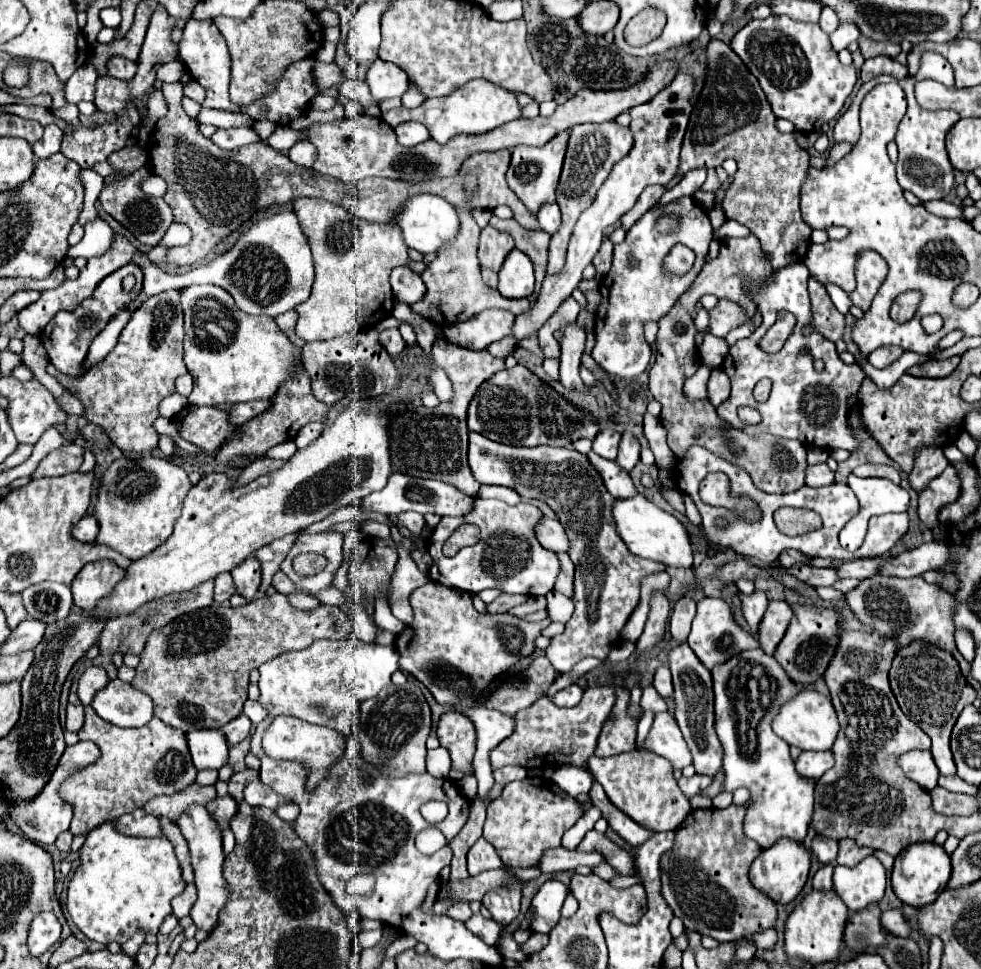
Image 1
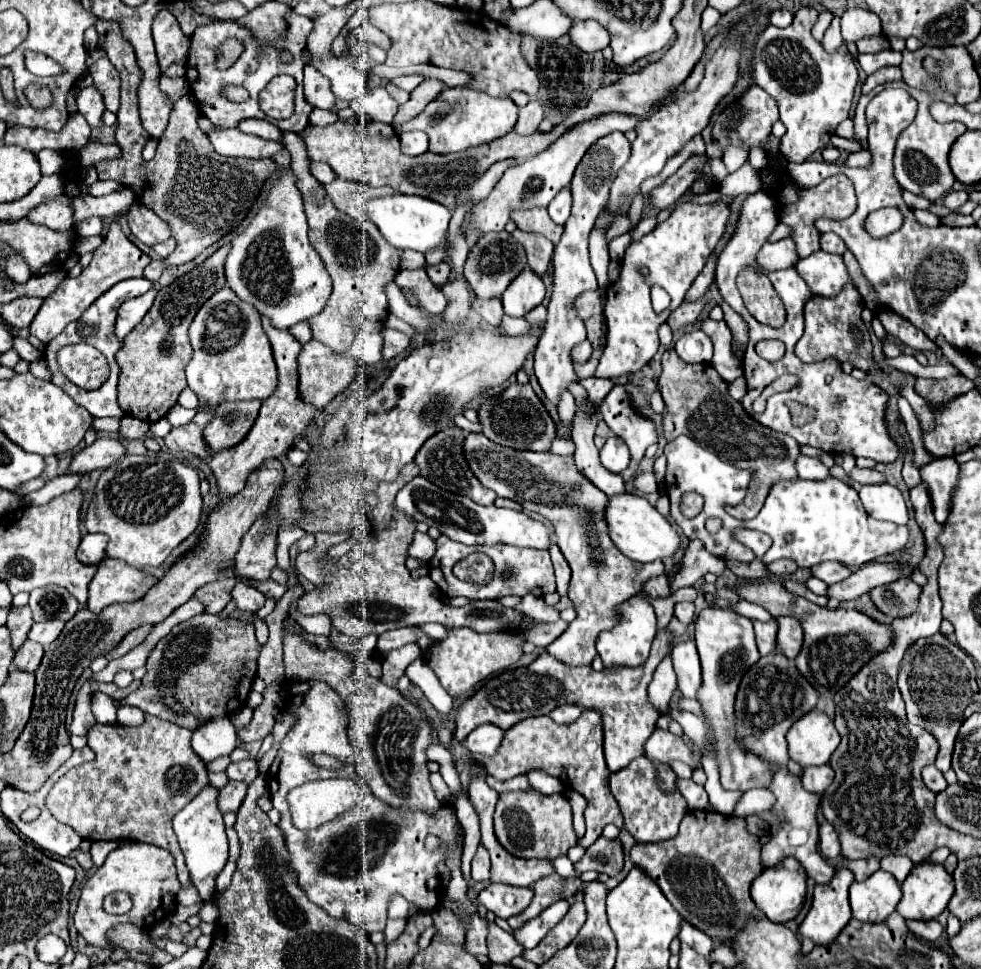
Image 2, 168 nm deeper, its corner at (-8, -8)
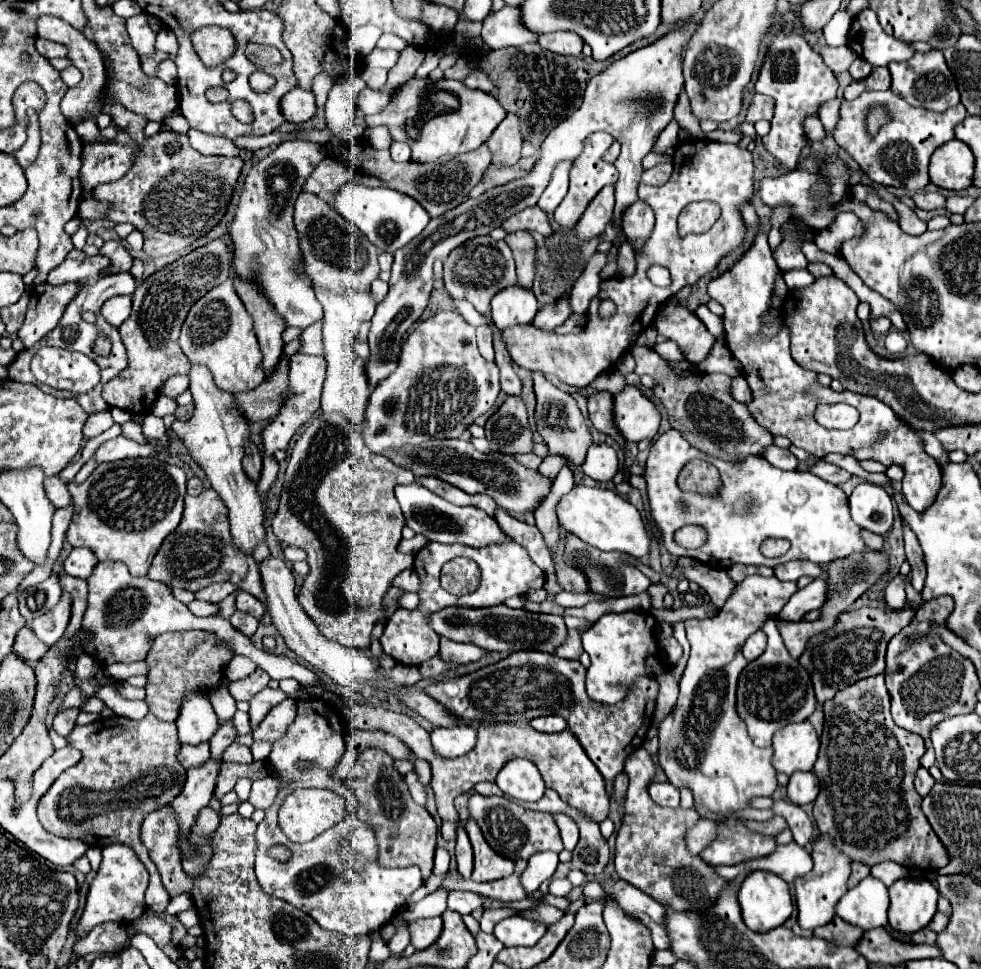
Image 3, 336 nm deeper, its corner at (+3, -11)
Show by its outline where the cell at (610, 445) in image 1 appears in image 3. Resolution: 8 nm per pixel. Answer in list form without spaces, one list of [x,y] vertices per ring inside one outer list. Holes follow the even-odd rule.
[[[594,444],[582,464],[584,474],[598,482],[610,482],[618,472],[618,454],[608,444]]]

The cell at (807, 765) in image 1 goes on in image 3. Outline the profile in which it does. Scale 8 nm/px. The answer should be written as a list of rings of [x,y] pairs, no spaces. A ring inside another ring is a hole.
[[[796,772],[796,774],[792,774],[786,788],[788,788],[788,798],[798,806],[814,802],[818,792],[820,792],[818,778],[816,778],[814,772]]]

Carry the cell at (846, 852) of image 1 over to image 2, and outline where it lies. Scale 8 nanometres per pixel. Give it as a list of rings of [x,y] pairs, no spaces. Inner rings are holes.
[[[867,857],[867,859],[849,859],[847,861],[847,869],[855,875],[855,881],[865,881],[871,873],[875,873],[879,869],[879,859],[875,857]]]

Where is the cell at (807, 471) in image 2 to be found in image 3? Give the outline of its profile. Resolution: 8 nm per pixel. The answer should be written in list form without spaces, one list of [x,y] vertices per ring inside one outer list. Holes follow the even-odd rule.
[[[768,446],[768,450],[764,450],[764,458],[776,466],[776,468],[782,468],[782,470],[796,470],[798,466],[798,460],[794,454],[790,454],[790,450],[786,448],[778,448],[778,446]]]

